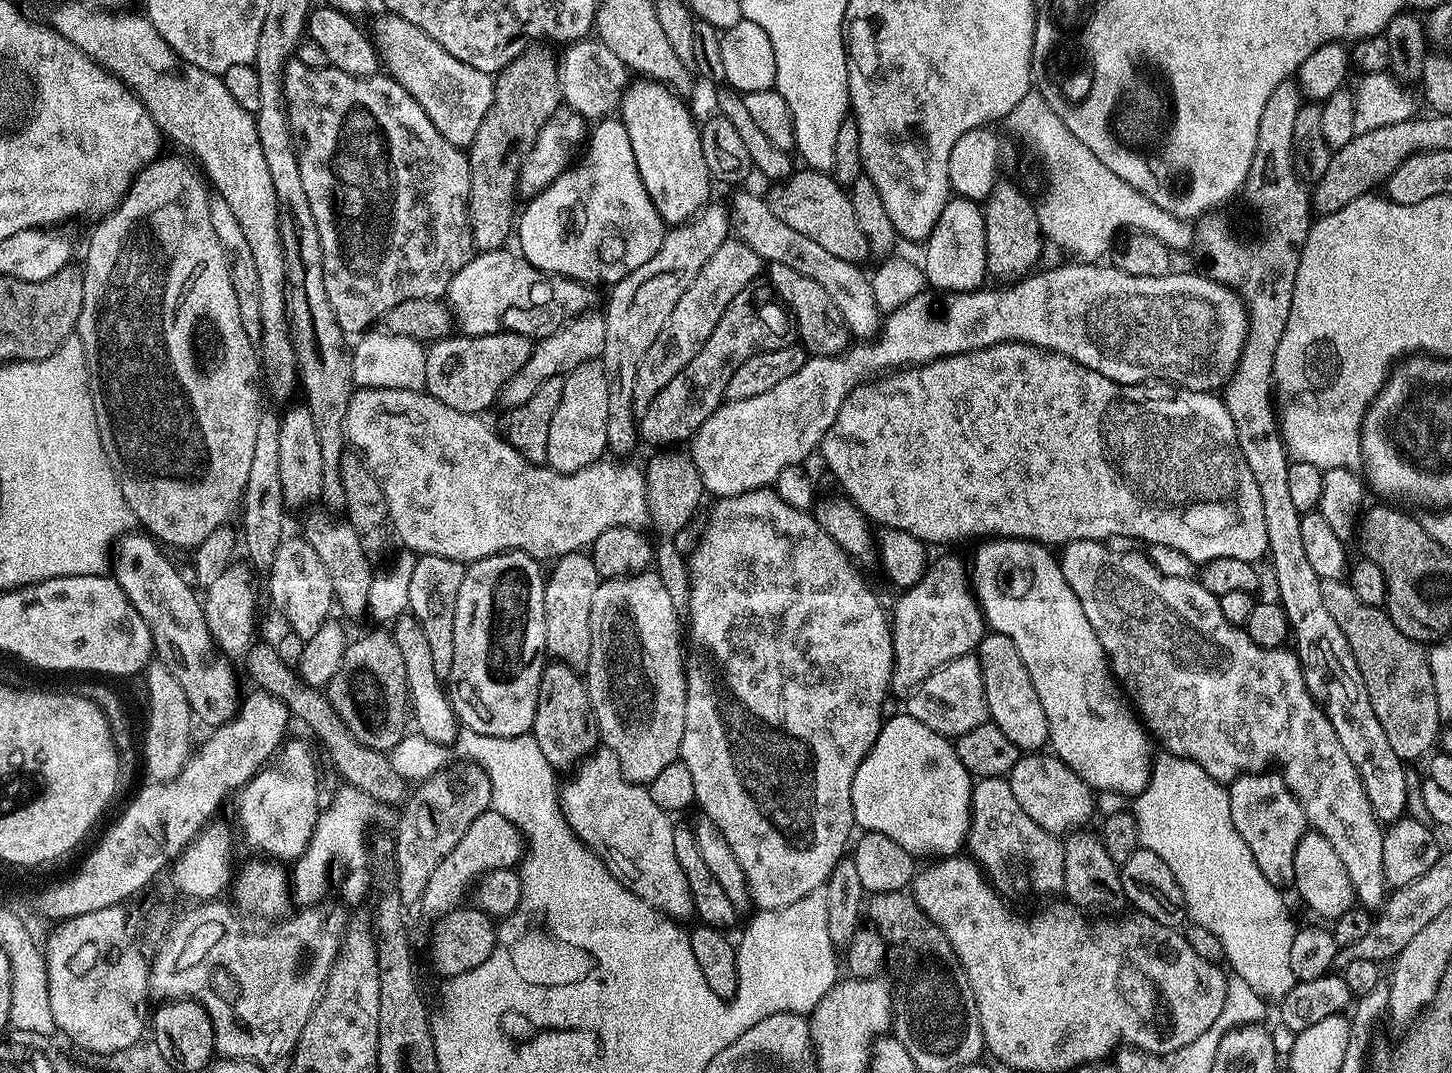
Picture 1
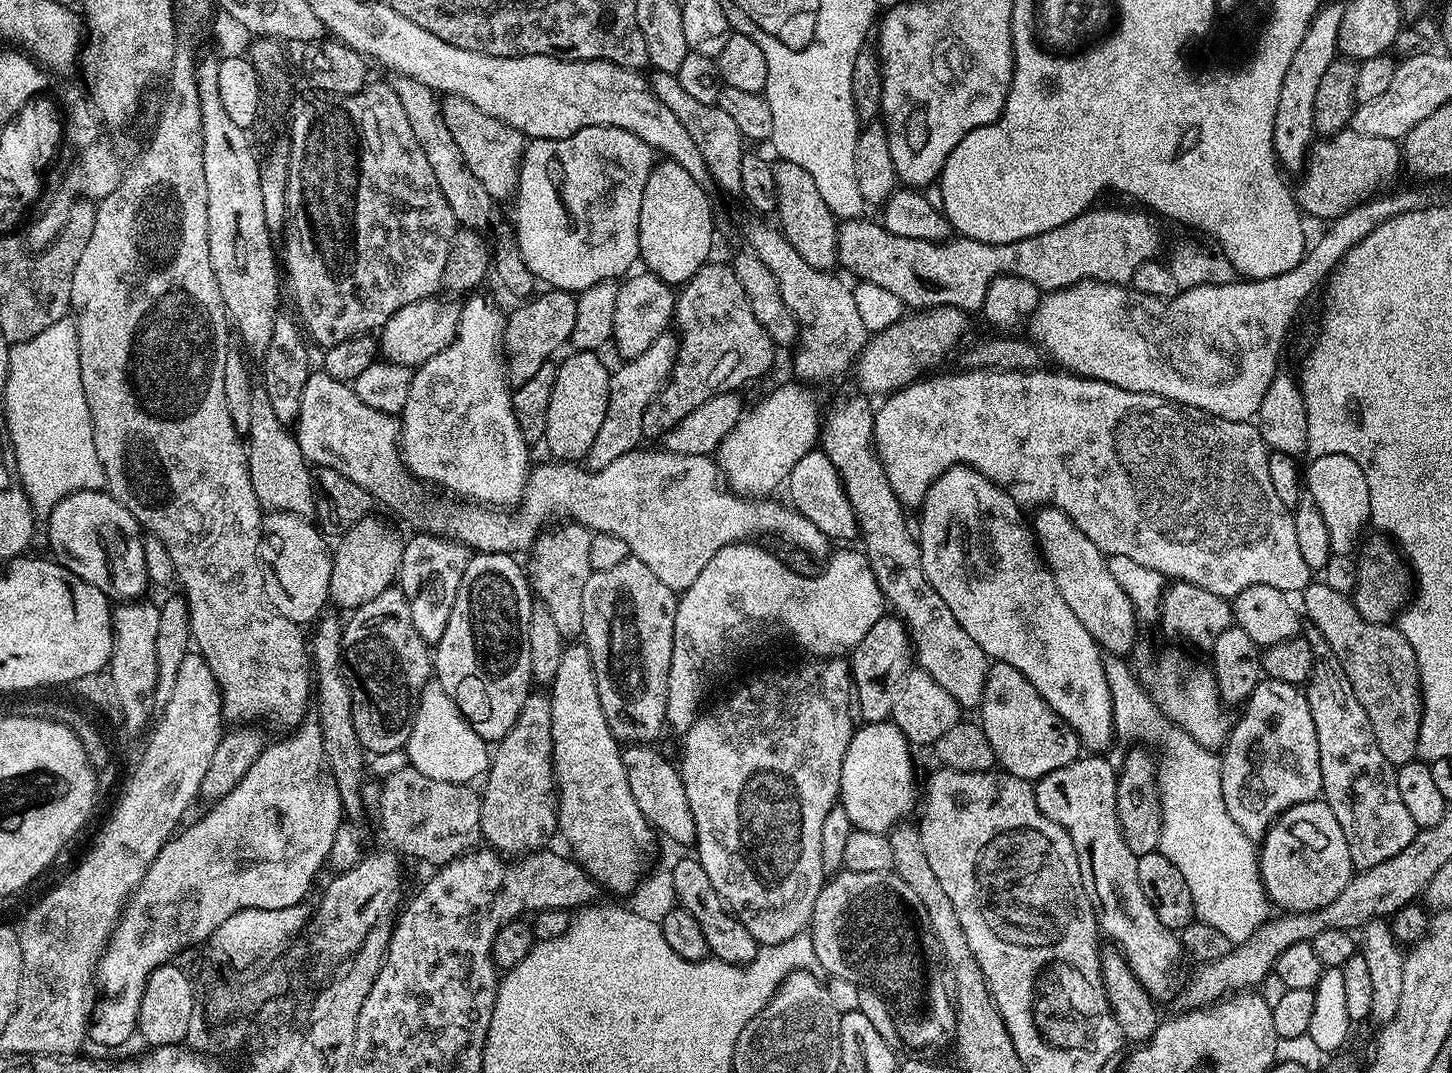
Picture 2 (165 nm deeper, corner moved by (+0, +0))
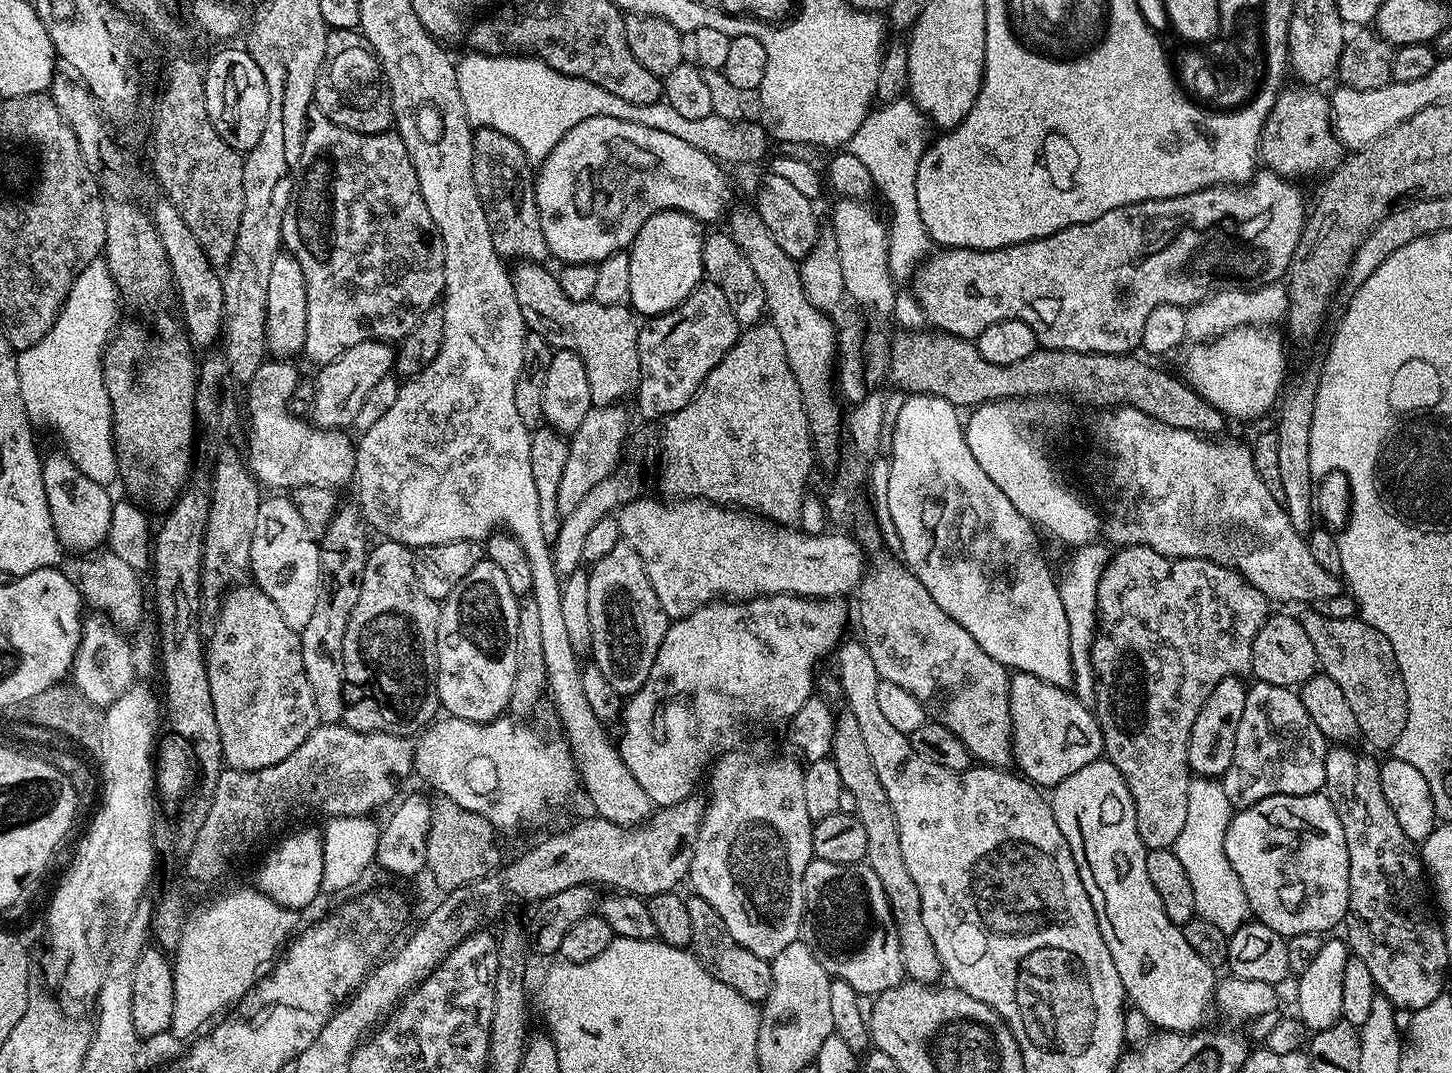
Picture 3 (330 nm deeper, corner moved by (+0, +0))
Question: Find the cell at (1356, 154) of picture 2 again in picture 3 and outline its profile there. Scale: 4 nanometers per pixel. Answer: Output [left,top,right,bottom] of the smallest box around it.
[1259,86,1342,182]

